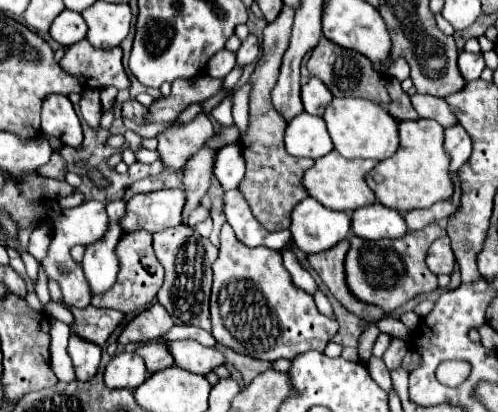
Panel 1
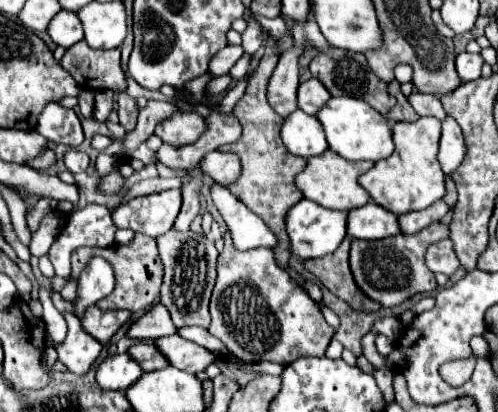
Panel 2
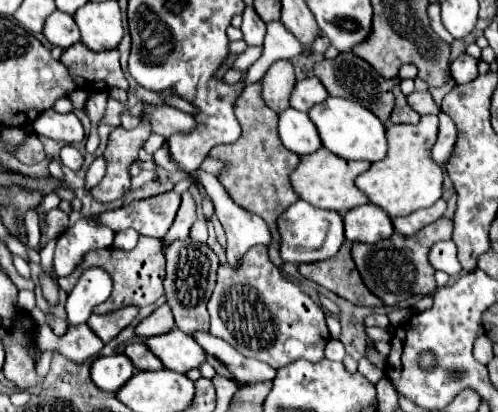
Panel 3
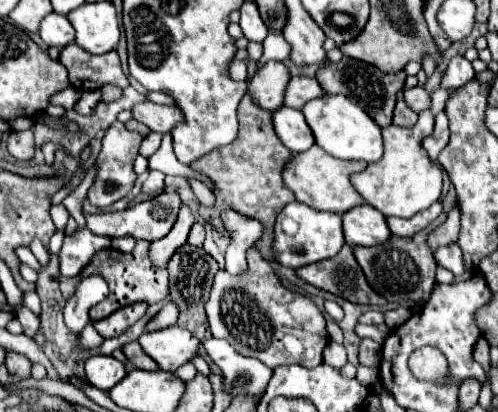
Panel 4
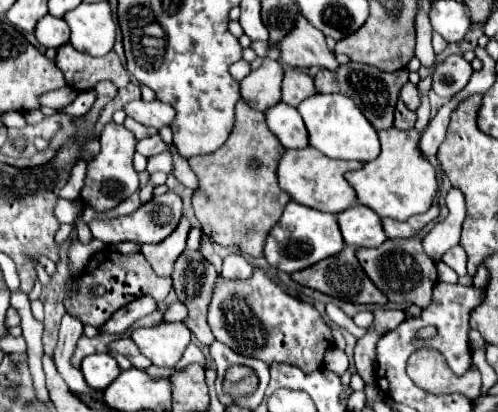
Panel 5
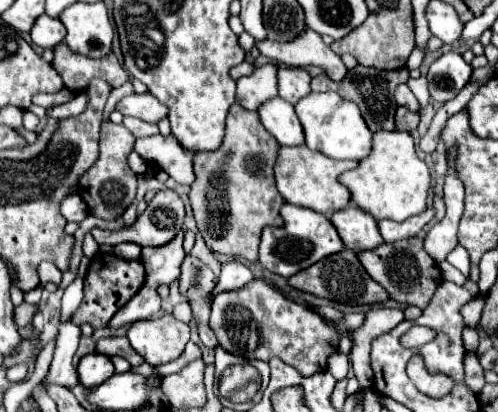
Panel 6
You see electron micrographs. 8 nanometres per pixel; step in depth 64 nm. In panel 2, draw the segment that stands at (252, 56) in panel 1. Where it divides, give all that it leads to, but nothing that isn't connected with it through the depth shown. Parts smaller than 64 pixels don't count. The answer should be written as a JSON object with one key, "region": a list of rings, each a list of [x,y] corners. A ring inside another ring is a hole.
{"region":[[[252,18],[250,22],[248,22],[248,28],[246,28],[246,32],[242,34],[242,50],[244,50],[244,54],[256,54],[256,50],[262,46],[262,42],[264,42],[264,34],[262,34],[262,28],[260,28],[260,24]]]}

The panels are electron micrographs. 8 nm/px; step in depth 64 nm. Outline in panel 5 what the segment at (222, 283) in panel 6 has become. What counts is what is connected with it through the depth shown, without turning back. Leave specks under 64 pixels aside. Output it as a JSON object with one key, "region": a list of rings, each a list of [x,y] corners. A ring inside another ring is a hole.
{"region":[[[234,252],[224,258],[224,266],[222,266],[220,274],[230,280],[236,280],[236,278],[246,280],[252,274],[252,266],[248,264],[248,260],[240,252]]]}

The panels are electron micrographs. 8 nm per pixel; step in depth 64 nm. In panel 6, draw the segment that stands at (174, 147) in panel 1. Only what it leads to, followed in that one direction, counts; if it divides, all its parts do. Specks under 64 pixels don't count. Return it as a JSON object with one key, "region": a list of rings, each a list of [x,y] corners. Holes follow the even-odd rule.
{"region":[[[130,94],[118,104],[116,110],[120,110],[124,116],[134,116],[150,124],[158,124],[168,116],[168,106],[156,100],[152,94]]]}

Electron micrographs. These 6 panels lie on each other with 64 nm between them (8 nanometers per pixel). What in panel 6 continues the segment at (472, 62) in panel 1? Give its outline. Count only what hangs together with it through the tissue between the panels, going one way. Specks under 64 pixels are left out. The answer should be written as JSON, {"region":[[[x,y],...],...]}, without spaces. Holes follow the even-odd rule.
{"region":[[[448,52],[430,64],[426,76],[430,82],[430,96],[438,102],[448,102],[468,84],[470,76],[472,66],[466,64],[458,52]]]}

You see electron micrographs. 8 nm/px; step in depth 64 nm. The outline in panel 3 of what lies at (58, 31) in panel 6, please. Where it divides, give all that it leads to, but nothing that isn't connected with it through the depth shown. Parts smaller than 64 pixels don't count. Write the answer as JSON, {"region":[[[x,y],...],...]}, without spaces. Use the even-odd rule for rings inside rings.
{"region":[[[56,10],[54,14],[48,16],[48,20],[44,24],[44,36],[54,46],[62,46],[62,48],[68,48],[68,46],[80,42],[80,30],[78,30],[78,24],[74,22],[72,14],[66,14],[60,10]]]}

